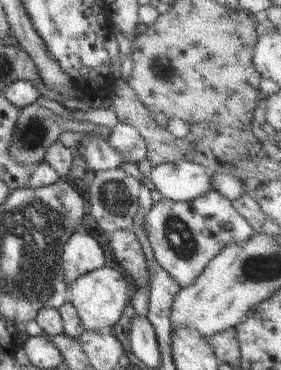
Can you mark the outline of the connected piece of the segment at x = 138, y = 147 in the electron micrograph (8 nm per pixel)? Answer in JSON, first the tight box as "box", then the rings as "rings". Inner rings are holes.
{"box":[107,122,147,166],"rings":[[[119,122],[111,129],[107,143],[118,150],[128,166],[136,166],[147,157],[146,141],[134,127]]]}

